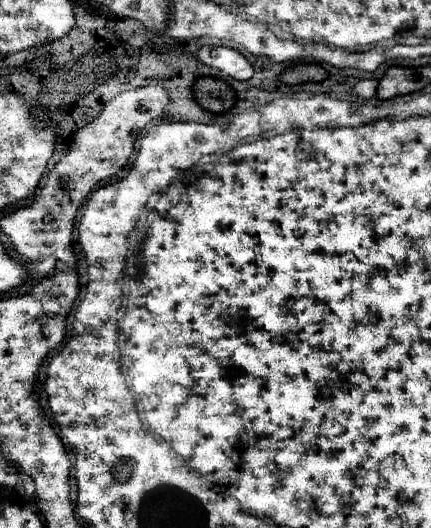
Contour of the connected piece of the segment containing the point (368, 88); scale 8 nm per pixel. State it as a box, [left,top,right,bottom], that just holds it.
[355,80,377,98]

